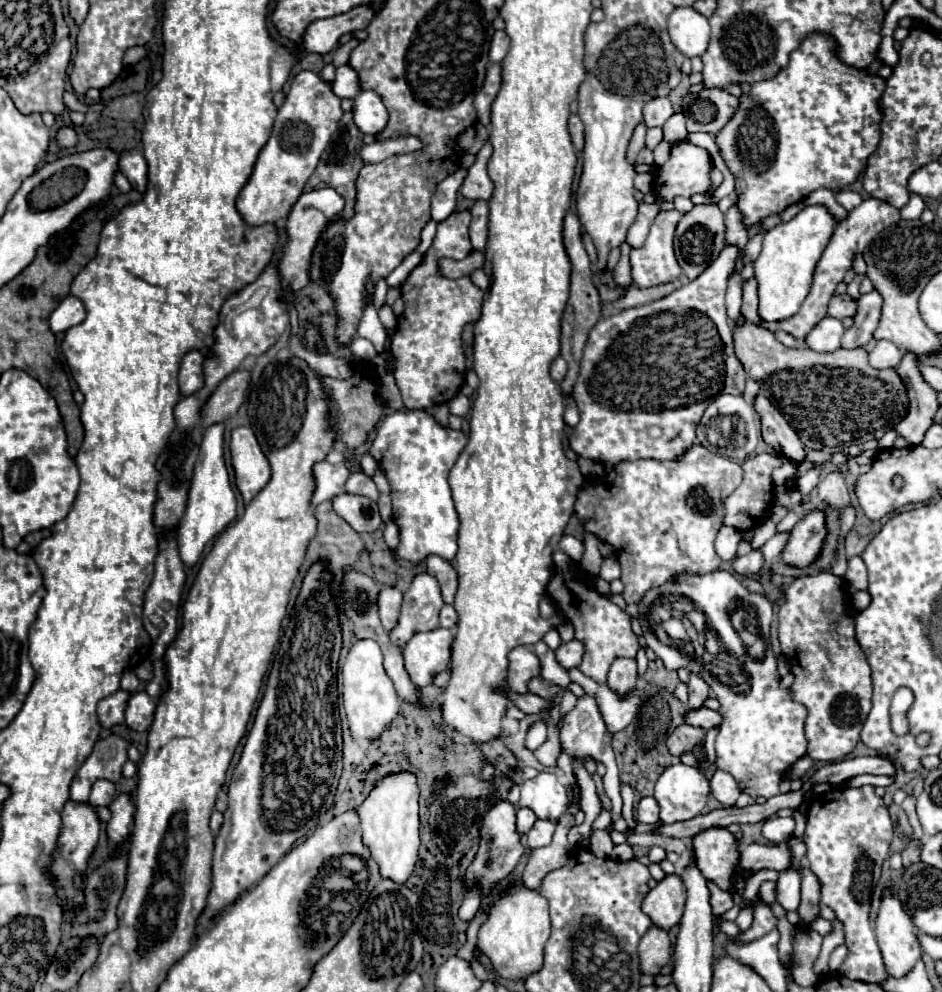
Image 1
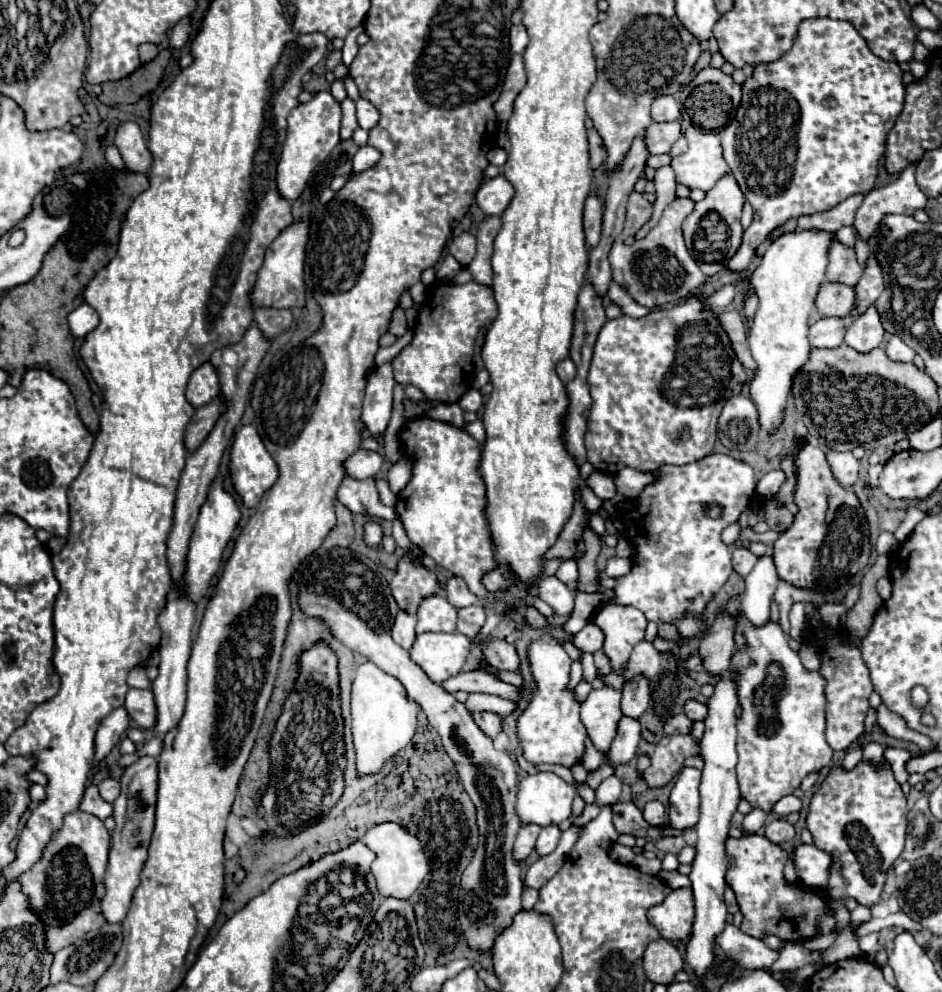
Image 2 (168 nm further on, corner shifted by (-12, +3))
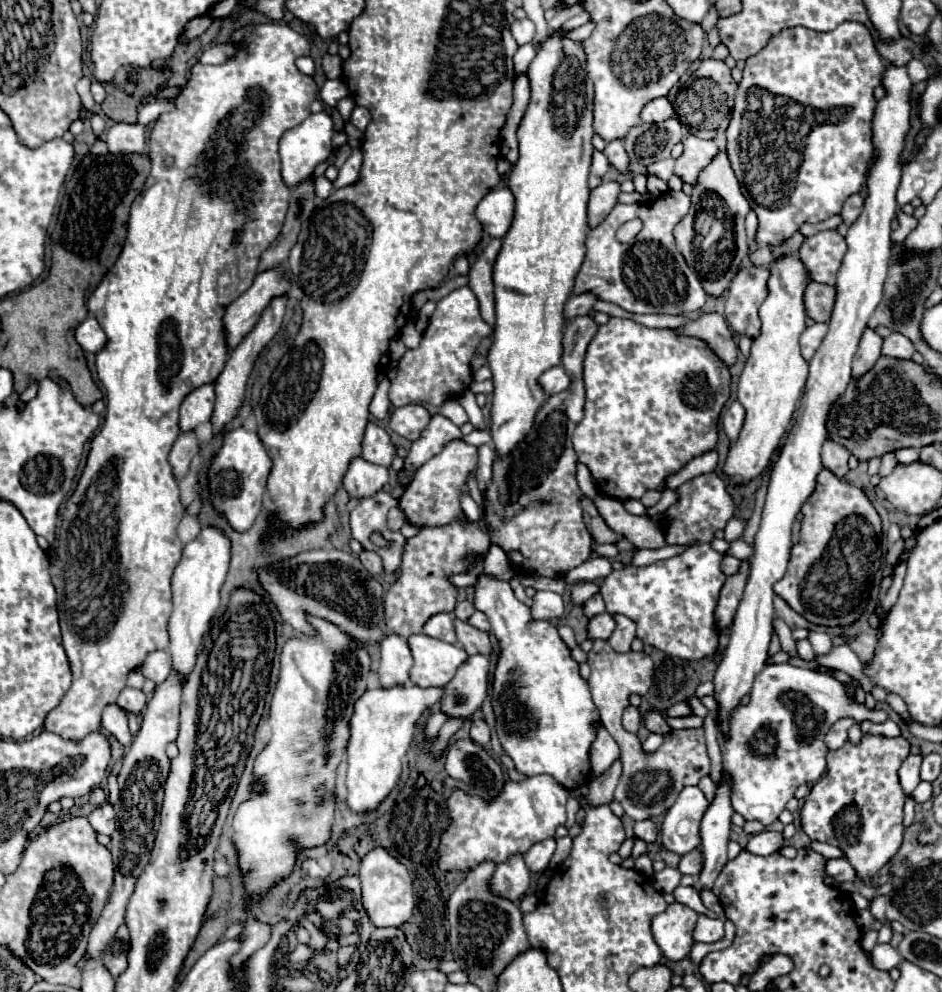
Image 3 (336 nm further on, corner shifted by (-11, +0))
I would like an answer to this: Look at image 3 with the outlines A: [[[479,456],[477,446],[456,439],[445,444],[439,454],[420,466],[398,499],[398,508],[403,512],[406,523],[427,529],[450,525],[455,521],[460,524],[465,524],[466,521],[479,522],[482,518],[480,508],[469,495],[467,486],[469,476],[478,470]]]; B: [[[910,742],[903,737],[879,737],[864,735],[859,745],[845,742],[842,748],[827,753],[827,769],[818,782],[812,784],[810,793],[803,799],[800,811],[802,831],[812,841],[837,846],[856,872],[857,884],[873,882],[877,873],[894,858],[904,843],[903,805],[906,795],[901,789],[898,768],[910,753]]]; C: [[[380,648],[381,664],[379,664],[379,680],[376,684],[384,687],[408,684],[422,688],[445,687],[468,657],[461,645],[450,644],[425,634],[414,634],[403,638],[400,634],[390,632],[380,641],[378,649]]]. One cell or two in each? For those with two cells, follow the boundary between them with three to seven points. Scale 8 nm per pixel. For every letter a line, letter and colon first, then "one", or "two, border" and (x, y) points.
A: two, border (468, 495), (465, 494), (460, 499), (460, 507), (468, 520)
B: one
C: two, border (408, 638), (406, 641), (412, 658), (408, 671), (409, 683)

